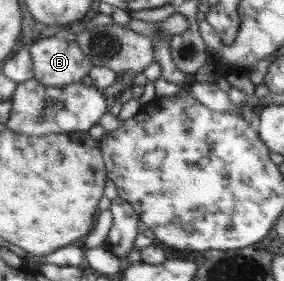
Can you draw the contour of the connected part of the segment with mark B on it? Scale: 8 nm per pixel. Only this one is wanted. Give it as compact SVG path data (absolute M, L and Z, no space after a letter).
M41 38L27 49L32 56L34 79L45 86L81 83L93 68L93 63L75 41Z

